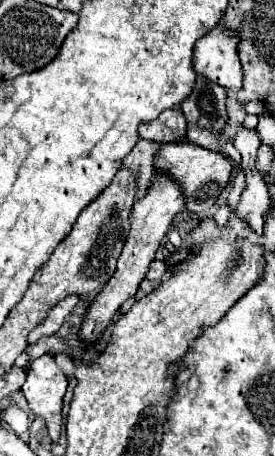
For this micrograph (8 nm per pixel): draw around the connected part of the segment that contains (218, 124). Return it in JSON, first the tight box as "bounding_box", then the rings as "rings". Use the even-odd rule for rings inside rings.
{"bounding_box":[180,76,228,134],"rings":[[[196,76],[194,90],[180,104],[180,110],[184,112],[188,122],[196,122],[196,124],[220,134],[228,120],[226,88],[216,82],[208,82],[208,78],[204,78],[204,76]]]}

